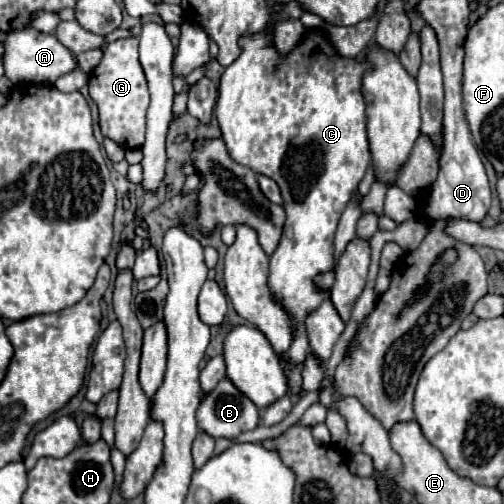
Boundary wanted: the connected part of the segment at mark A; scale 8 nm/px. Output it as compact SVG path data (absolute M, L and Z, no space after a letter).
M21 28L21 32L9 32L5 38L3 66L5 76L13 84L53 84L57 78L77 68L77 58L53 34L43 34L35 28Z

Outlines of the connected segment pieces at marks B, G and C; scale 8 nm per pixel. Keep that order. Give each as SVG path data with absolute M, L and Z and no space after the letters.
M227 378L201 400L197 410L197 426L213 438L235 438L241 432L255 430L257 424L257 406Z
M121 38L105 46L101 64L91 72L89 96L99 108L99 126L105 138L111 138L125 150L141 148L145 142L145 114L149 108L149 90L137 54L137 38Z
M311 30L305 34L299 46L293 48L285 58L277 54L271 36L243 36L239 46L243 50L241 56L229 68L225 68L221 76L215 114L231 158L257 174L273 178L279 184L285 200L283 206L287 210L287 222L281 242L271 256L267 284L271 288L273 300L281 304L293 320L293 342L289 350L279 354L279 362L285 370L289 392L299 396L303 392L301 372L309 354L305 318L315 312L323 300L329 298L329 292L317 292L313 276L333 270L333 236L339 216L371 162L365 124L365 100L361 96L361 76L367 68L367 62L359 64L355 60L341 58L321 30Z

